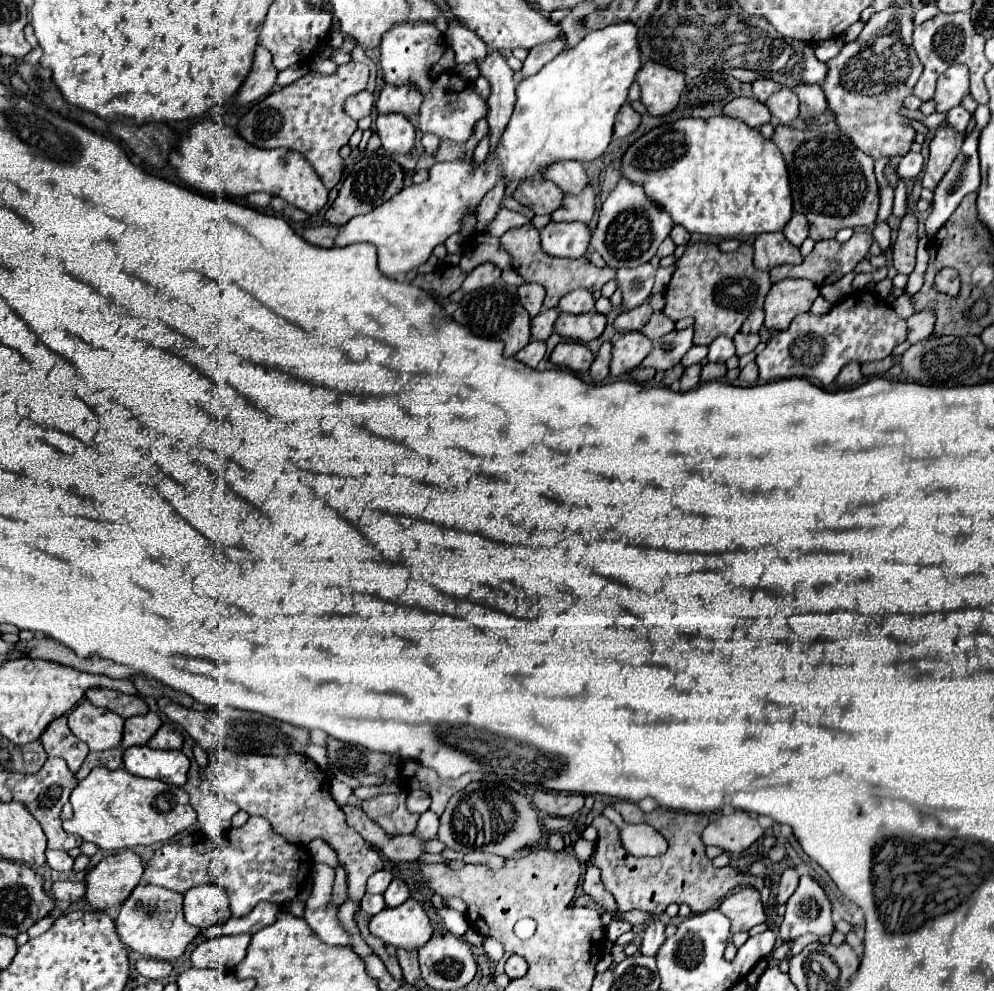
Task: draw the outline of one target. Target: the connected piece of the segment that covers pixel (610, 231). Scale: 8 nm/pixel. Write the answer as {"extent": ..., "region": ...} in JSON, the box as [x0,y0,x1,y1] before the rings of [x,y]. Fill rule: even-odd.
{"extent":[591,178,673,268],"region":[[[621,178],[617,188],[609,194],[609,198],[603,202],[603,208],[599,212],[597,228],[591,236],[591,248],[601,254],[601,258],[611,268],[635,268],[645,262],[649,262],[659,244],[669,236],[673,228],[673,220],[669,214],[661,212],[643,192],[639,184],[631,184],[629,180]]]}

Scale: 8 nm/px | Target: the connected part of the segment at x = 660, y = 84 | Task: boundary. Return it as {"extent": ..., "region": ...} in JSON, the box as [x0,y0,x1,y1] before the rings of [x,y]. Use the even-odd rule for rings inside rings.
{"extent":[637,62,685,116],"region":[[[645,62],[637,72],[641,86],[641,102],[651,116],[663,116],[671,112],[685,88],[685,76],[669,66],[657,62]]]}

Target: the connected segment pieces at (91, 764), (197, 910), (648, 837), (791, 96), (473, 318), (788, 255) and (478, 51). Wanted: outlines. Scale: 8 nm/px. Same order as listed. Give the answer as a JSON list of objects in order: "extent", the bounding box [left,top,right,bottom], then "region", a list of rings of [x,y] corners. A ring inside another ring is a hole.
[{"extent":[75,748,123,780],"region":[[[111,748],[111,750],[103,750],[103,752],[89,752],[85,762],[83,762],[83,766],[79,768],[79,772],[75,776],[77,776],[77,780],[83,780],[97,766],[105,766],[109,770],[117,770],[117,768],[123,766],[121,756],[123,756],[121,748]]]},{"extent":[183,886,231,930],"region":[[[193,886],[183,896],[185,922],[191,926],[203,930],[213,924],[227,922],[231,918],[229,898],[219,886]]]},{"extent":[603,808,668,856],"region":[[[605,808],[603,816],[609,818],[617,828],[621,836],[623,848],[631,856],[659,856],[668,849],[668,843],[653,826],[649,824],[627,824],[619,812],[613,808]]]},{"extent":[765,88,799,124],"region":[[[781,88],[765,104],[769,106],[775,120],[779,120],[781,124],[793,124],[797,120],[797,116],[799,116],[797,94],[793,90],[789,90],[789,88]]]},{"extent":[453,284,531,356],"region":[[[497,284],[497,286],[489,286],[483,290],[465,294],[463,300],[459,302],[457,312],[453,314],[453,320],[467,326],[477,336],[505,342],[505,352],[503,352],[505,356],[515,356],[515,352],[525,348],[525,344],[529,344],[531,340],[531,334],[529,334],[531,316],[521,306],[519,296],[515,294],[515,288],[509,288],[507,284]]]},{"extent":[753,232,803,270],"region":[[[783,232],[759,234],[755,238],[755,258],[753,264],[757,270],[771,270],[781,264],[801,264],[803,256],[797,246],[785,240]]]},{"extent":[447,20,487,62],"region":[[[455,20],[447,30],[449,46],[455,50],[455,62],[477,62],[487,56],[487,46],[477,38],[475,32],[465,28],[459,20]]]}]

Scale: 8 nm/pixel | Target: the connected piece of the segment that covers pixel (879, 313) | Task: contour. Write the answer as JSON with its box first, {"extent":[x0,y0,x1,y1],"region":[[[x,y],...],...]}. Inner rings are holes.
{"extent":[755,290,907,386],"region":[[[867,290],[853,292],[835,304],[827,314],[799,314],[787,330],[777,332],[767,342],[765,350],[757,354],[755,362],[759,366],[759,380],[771,382],[781,378],[811,378],[821,386],[829,386],[845,364],[883,360],[905,338],[907,324],[897,318],[891,306]]]}

